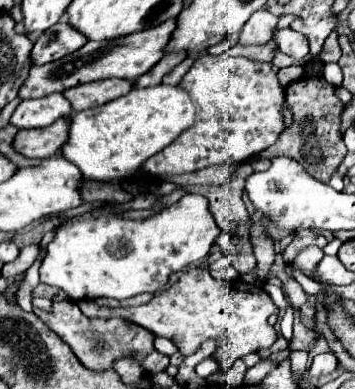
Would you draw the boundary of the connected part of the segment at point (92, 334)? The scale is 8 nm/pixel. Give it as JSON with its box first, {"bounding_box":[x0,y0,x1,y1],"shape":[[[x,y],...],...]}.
{"bounding_box":[34,302,168,372],"shape":[[[54,302],[52,312],[42,312],[42,310],[34,310],[38,314],[38,318],[52,330],[56,332],[70,348],[72,352],[78,356],[78,360],[90,368],[90,370],[108,370],[114,360],[122,358],[122,356],[134,356],[140,360],[140,364],[148,370],[148,372],[162,372],[168,366],[168,356],[160,354],[154,348],[154,334],[146,328],[140,328],[134,322],[126,322],[122,318],[88,318],[80,312],[80,308],[74,302]]]}

